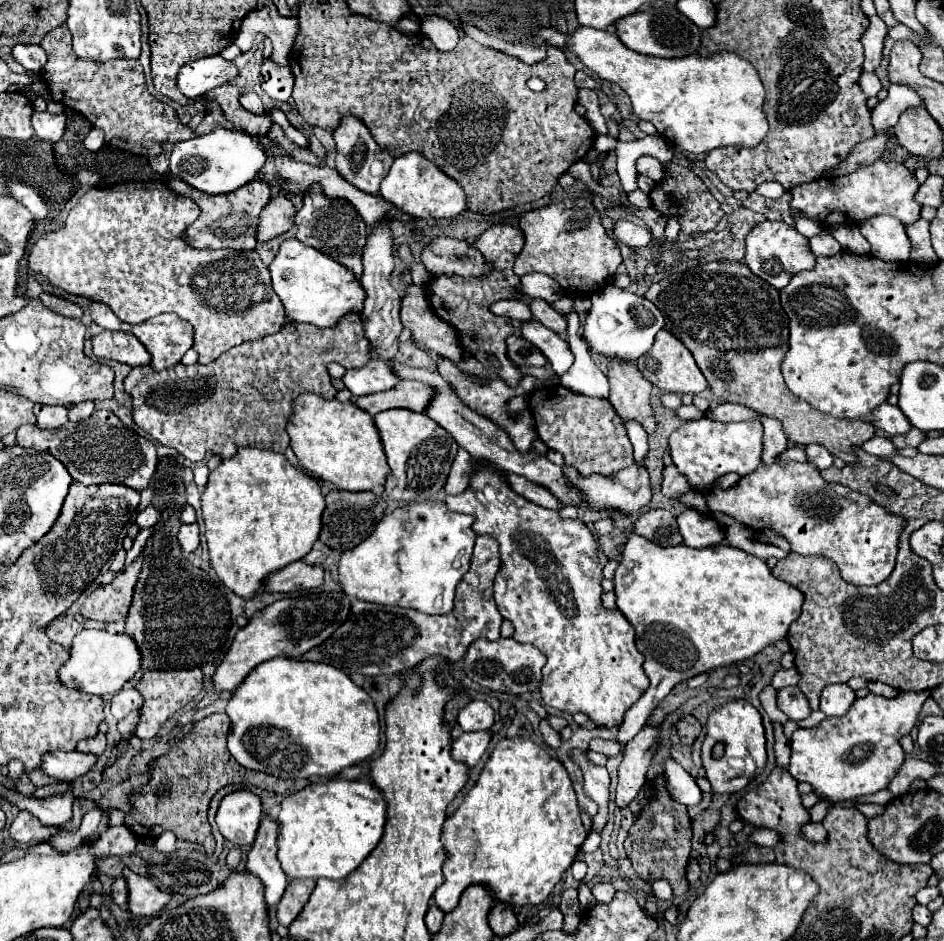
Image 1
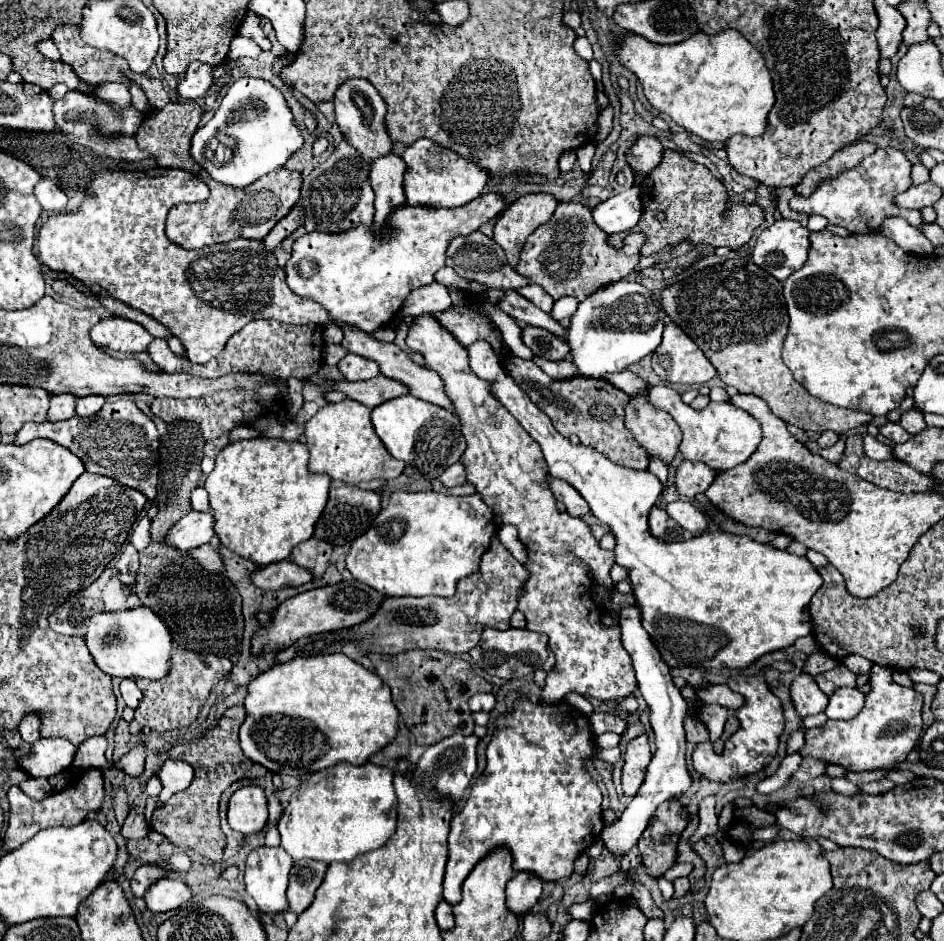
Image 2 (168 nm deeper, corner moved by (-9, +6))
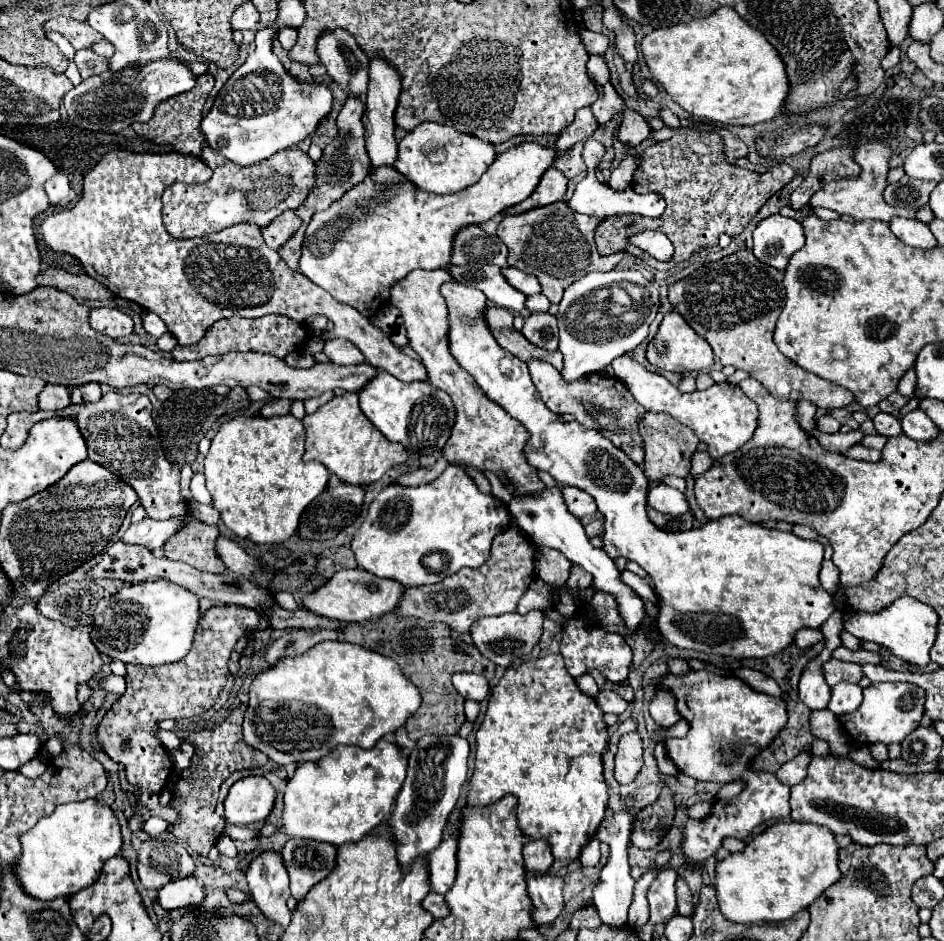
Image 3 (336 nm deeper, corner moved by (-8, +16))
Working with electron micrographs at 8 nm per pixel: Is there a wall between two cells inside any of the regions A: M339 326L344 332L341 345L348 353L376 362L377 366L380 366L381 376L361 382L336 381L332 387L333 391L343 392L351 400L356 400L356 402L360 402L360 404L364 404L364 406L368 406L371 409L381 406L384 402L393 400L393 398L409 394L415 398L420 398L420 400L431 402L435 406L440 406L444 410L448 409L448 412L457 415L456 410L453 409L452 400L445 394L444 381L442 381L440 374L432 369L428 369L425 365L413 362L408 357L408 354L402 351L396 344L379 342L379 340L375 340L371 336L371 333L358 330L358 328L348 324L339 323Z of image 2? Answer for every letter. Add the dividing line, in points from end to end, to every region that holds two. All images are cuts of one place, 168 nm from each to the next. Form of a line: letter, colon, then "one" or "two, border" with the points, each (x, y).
A: two, border (381, 375), (386, 375), (403, 383), (409, 393)

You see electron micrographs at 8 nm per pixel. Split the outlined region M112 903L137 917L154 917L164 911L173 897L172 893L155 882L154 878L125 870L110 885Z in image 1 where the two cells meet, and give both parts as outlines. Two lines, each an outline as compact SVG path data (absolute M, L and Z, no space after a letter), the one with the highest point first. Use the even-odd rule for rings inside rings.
M131 870L122 872L122 876L126 877L128 885L127 910L134 916L152 918L164 911L173 897L154 878L141 876Z
M122 876L114 879L110 885L110 896L112 896L112 903L121 910L127 910L126 903L128 902L128 885L126 877Z

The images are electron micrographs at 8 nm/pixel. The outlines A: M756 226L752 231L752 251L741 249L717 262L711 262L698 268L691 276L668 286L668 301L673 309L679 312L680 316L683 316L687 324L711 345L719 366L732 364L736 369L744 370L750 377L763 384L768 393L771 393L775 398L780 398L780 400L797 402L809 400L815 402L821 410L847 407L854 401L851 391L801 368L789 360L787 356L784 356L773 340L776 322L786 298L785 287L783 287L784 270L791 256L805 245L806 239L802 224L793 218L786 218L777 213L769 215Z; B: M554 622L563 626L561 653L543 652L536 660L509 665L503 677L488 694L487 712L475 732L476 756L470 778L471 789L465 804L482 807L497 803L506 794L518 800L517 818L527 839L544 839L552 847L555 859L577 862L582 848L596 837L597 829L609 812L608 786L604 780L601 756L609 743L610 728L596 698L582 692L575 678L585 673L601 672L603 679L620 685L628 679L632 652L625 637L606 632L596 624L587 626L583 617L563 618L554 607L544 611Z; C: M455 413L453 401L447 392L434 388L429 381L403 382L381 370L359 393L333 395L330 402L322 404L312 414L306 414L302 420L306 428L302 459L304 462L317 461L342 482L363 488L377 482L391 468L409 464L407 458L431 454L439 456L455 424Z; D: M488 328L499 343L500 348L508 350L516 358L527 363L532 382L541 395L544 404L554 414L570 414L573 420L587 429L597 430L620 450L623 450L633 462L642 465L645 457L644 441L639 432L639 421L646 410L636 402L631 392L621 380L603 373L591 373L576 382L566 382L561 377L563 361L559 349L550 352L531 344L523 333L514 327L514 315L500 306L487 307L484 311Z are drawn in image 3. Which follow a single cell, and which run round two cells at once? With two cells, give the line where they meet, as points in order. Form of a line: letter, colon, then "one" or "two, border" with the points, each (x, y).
A: two, border (751, 252), (765, 263), (783, 271)
B: two, border (561, 653), (565, 669), (574, 678)
C: two, border (358, 393), (358, 403), (362, 413), (389, 439), (400, 443), (411, 457)
D: two, border (525, 362), (532, 358), (543, 359), (551, 363), (559, 371)

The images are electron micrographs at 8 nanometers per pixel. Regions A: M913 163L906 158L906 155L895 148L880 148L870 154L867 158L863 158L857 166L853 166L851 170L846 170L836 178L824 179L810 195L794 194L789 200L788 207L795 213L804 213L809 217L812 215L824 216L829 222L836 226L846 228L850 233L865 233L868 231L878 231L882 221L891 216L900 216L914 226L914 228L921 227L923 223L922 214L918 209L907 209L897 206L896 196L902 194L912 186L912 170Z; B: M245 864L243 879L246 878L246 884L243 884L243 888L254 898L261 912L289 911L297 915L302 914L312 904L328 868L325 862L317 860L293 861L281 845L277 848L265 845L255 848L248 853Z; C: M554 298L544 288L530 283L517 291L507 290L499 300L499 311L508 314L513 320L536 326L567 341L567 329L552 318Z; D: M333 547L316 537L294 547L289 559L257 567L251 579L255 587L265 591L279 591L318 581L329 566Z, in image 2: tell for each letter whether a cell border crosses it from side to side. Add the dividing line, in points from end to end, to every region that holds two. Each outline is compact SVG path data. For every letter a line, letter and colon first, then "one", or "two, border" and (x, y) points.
A: one
B: two, border (293, 861), (286, 889), (286, 900), (289, 910)
C: two, border (517, 290), (521, 295), (550, 314)
D: two, border (289, 559), (305, 566), (312, 573), (314, 579)

